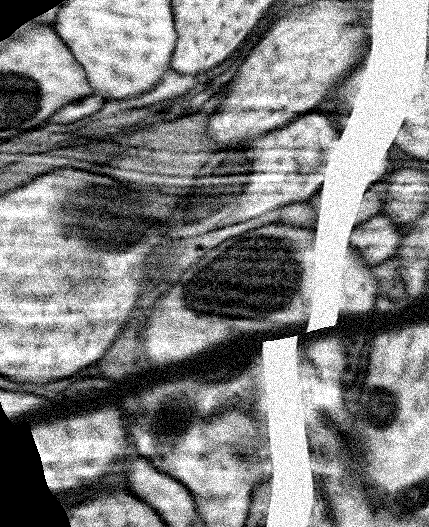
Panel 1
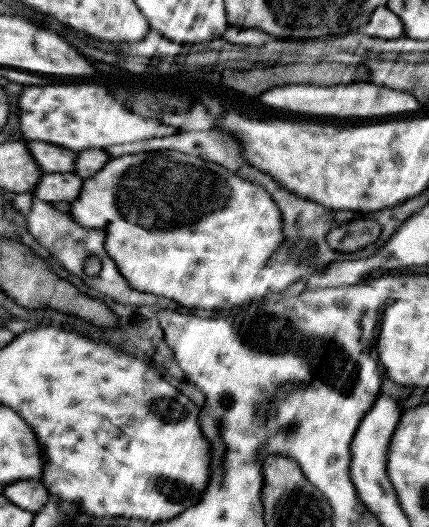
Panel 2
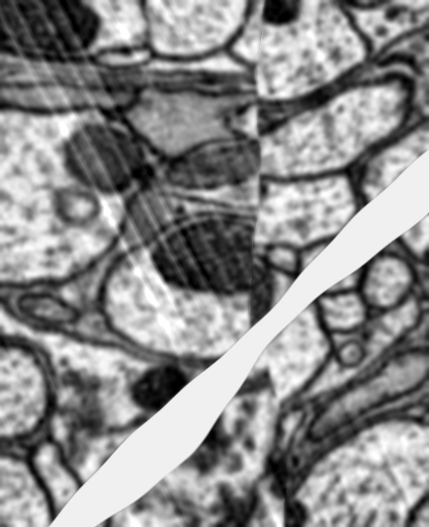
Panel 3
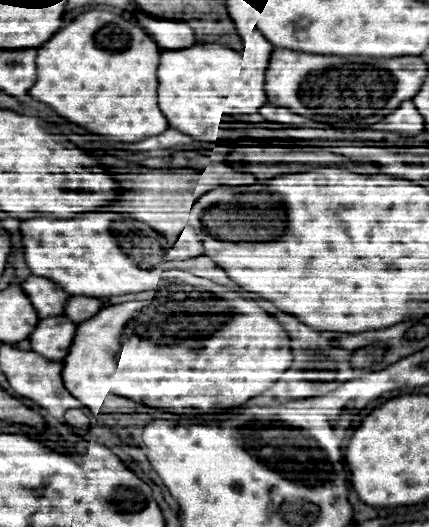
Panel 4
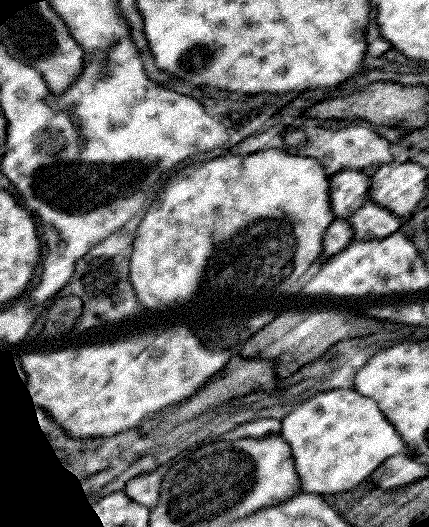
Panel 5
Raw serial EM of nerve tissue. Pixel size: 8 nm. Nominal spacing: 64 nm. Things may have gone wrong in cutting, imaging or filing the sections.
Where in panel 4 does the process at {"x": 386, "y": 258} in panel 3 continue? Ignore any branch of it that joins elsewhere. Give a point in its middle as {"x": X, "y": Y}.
{"x": 8, "y": 317}

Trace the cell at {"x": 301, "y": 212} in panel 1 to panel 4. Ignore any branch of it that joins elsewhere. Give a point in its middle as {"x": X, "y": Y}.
{"x": 79, "y": 309}

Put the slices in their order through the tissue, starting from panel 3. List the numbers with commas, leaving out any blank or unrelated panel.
3, 1, 2, 5, 4

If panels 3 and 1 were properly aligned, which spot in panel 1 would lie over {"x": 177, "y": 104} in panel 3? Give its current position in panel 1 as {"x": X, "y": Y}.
{"x": 152, "y": 143}

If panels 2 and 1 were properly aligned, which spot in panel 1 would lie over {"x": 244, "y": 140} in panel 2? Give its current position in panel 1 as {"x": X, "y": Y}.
{"x": 154, "y": 260}

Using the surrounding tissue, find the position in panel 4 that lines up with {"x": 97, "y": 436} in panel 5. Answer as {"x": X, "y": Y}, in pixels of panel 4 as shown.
{"x": 424, "y": 185}

